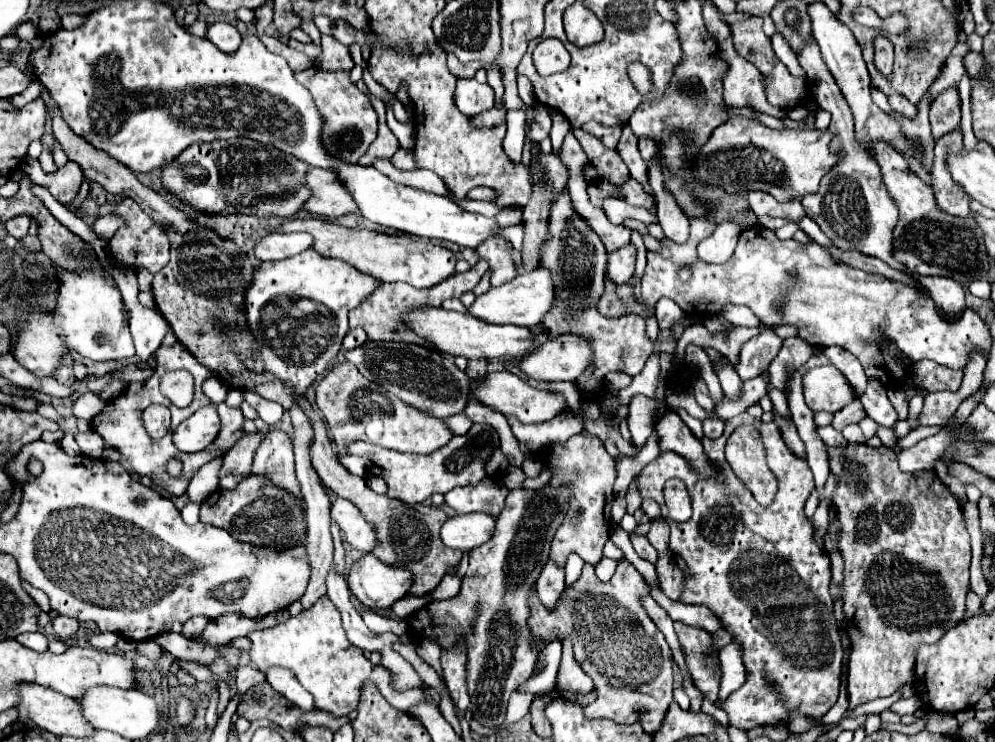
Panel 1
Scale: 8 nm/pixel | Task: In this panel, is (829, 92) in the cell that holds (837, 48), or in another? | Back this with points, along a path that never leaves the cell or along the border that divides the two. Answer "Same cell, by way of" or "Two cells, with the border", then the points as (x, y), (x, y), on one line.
Two cells, with the border (813, 38), (815, 38), (817, 45), (820, 47), (824, 64), (827, 64), (831, 75), (835, 78), (841, 93), (845, 96), (853, 112), (854, 124)

